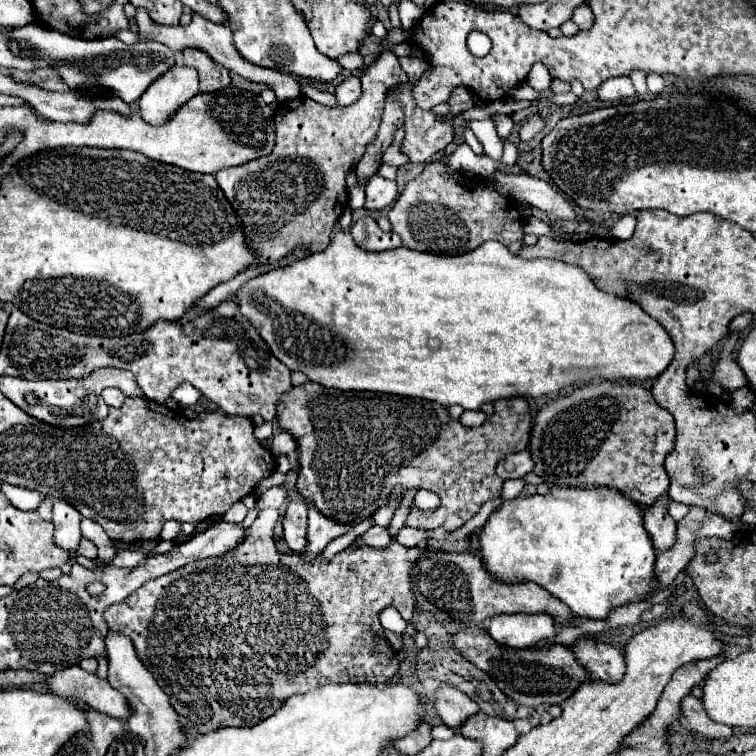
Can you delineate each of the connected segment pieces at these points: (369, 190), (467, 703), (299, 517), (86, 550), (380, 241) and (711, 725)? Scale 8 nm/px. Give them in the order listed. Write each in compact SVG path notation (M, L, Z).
M374 175L366 185L366 209L380 211L394 203L398 195L398 185L392 179L384 179L382 175Z
M444 687L444 689L436 691L434 709L440 715L440 719L444 721L444 725L448 725L456 731L466 723L466 719L470 719L472 715L476 715L480 711L478 705L468 695L464 695L462 691L458 691L454 687Z
M290 501L286 515L284 515L284 539L292 551L302 553L308 545L306 527L308 527L308 509L304 505L296 505Z
M82 537L80 545L76 550L79 556L84 556L90 559L94 559L97 557L96 546L94 543L85 537Z
M366 213L364 217L360 217L352 229L350 229L352 237L354 237L354 243L364 249L364 251L388 251L388 249L396 249L400 247L402 243L398 241L400 237L390 231L390 233L384 233L378 225L376 225L376 219Z
M694 695L684 697L682 715L684 715L688 727L700 735L706 735L710 739L720 739L720 737L732 735L732 727L728 727L724 723L716 723L714 719L710 719L706 709L704 709L704 703Z

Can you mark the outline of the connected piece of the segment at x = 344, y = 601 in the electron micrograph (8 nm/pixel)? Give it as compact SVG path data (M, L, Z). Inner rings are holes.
M262 509L240 547L236 547L220 557L210 557L210 559L202 559L196 563L188 563L168 575L148 581L144 587L140 587L140 591L132 593L126 601L122 601L106 611L108 629L128 633L128 637L132 639L132 643L136 647L140 661L148 667L148 671L160 683L164 693L170 697L172 707L194 725L202 725L208 729L258 725L260 721L274 715L274 711L280 709L282 703L296 693L306 693L314 687L328 685L328 683L352 683L352 681L384 683L398 673L398 667L400 667L398 651L386 639L386 629L380 625L378 613L388 605L396 605L396 609L402 613L402 617L406 621L412 619L414 597L412 597L412 589L410 589L410 567L418 559L420 551L416 547L408 549L398 543L390 543L390 547L370 547L370 545L356 545L354 547L354 545L350 545L344 551L336 553L332 561L326 561L322 555L314 557L312 561L304 561L300 555L294 555L294 553L284 555L284 553L276 551L274 541L272 541L272 529L276 525L278 515L280 515L278 509Z

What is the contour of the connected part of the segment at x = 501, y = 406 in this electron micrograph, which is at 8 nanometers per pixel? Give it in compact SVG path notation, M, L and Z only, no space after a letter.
M304 383L292 387L280 401L278 407L278 423L282 429L290 431L298 443L300 451L300 473L298 473L298 489L304 499L312 501L324 515L332 515L332 519L352 521L370 517L380 505L386 503L390 495L404 493L410 487L438 491L440 507L436 511L418 511L412 507L412 515L406 525L416 529L436 529L446 527L454 531L470 521L480 507L500 497L502 483L496 475L496 465L506 455L520 453L528 445L530 437L530 409L524 399L500 399L494 403L498 415L498 425L494 417L486 419L482 427L464 429L458 421L448 417L446 407L440 407L432 401L410 399L386 393L364 393L364 391L338 391L328 389L318 383Z

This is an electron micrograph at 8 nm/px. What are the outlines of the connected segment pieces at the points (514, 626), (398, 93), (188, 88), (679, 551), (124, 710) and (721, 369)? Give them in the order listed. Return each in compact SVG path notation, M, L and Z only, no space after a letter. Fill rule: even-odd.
M548 613L496 615L488 621L488 633L500 645L526 649L554 637L554 617Z
M396 83L388 95L392 95L404 111L406 137L402 143L402 153L406 153L410 161L430 161L434 153L442 151L452 141L452 121L438 121L432 111L420 109L410 95L410 83Z
M174 65L164 75L160 75L138 99L142 117L156 125L164 123L176 107L184 105L192 95L198 93L198 71L188 65Z
M696 507L690 509L690 513L684 519L678 521L676 543L668 551L660 551L658 553L658 559L656 559L656 577L660 579L660 587L656 591L668 587L676 579L676 575L694 559L694 555L696 555L696 541L700 541L704 537L718 537L718 539L726 539L728 541L728 539L734 537L736 531L738 531L738 527L734 523L730 525L726 519L720 519L718 515L712 515L708 511L700 511Z
M72 665L46 675L44 683L52 693L64 697L76 695L82 703L86 703L86 707L92 707L110 717L126 719L130 715L126 699L118 695L106 679L98 677L96 673L84 671L80 665Z
M730 332L723 343L722 357L714 369L714 373L710 375L710 379L718 381L724 389L740 389L744 387L748 381L746 381L746 375L744 371L738 367L738 363L732 361L731 353L734 346L739 339L740 333Z

